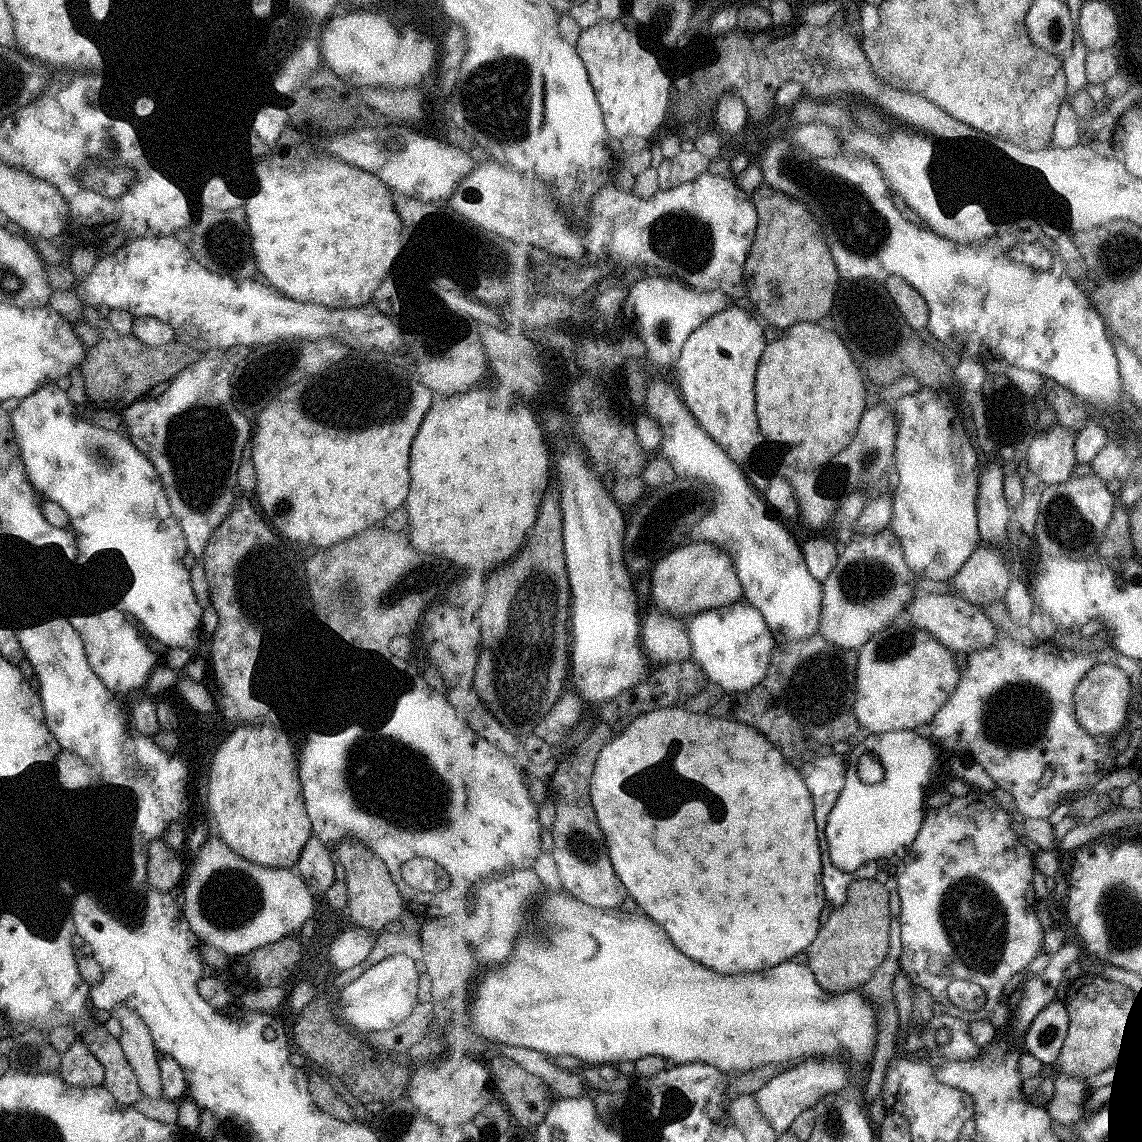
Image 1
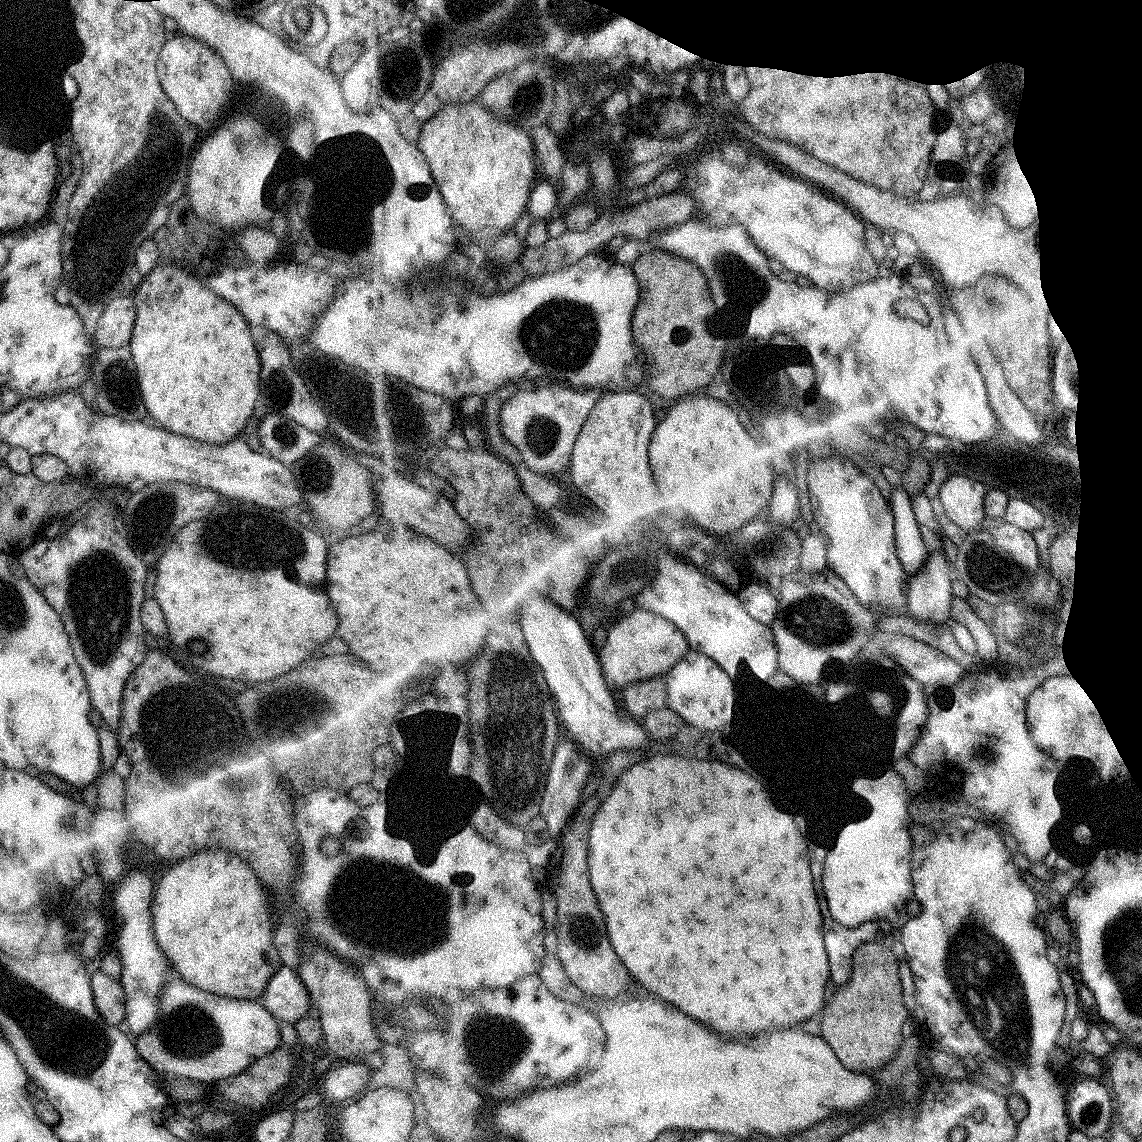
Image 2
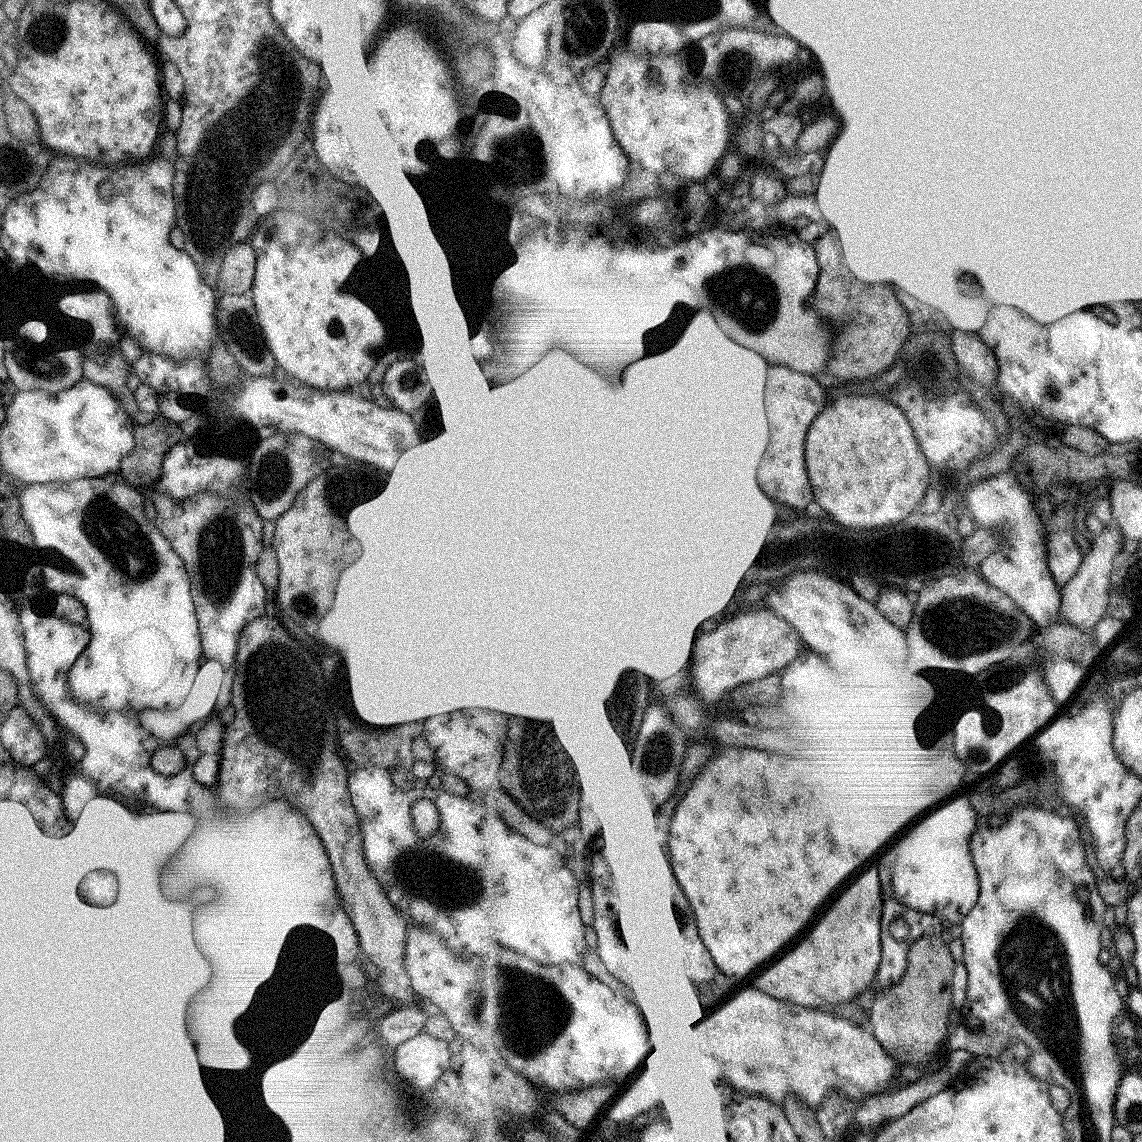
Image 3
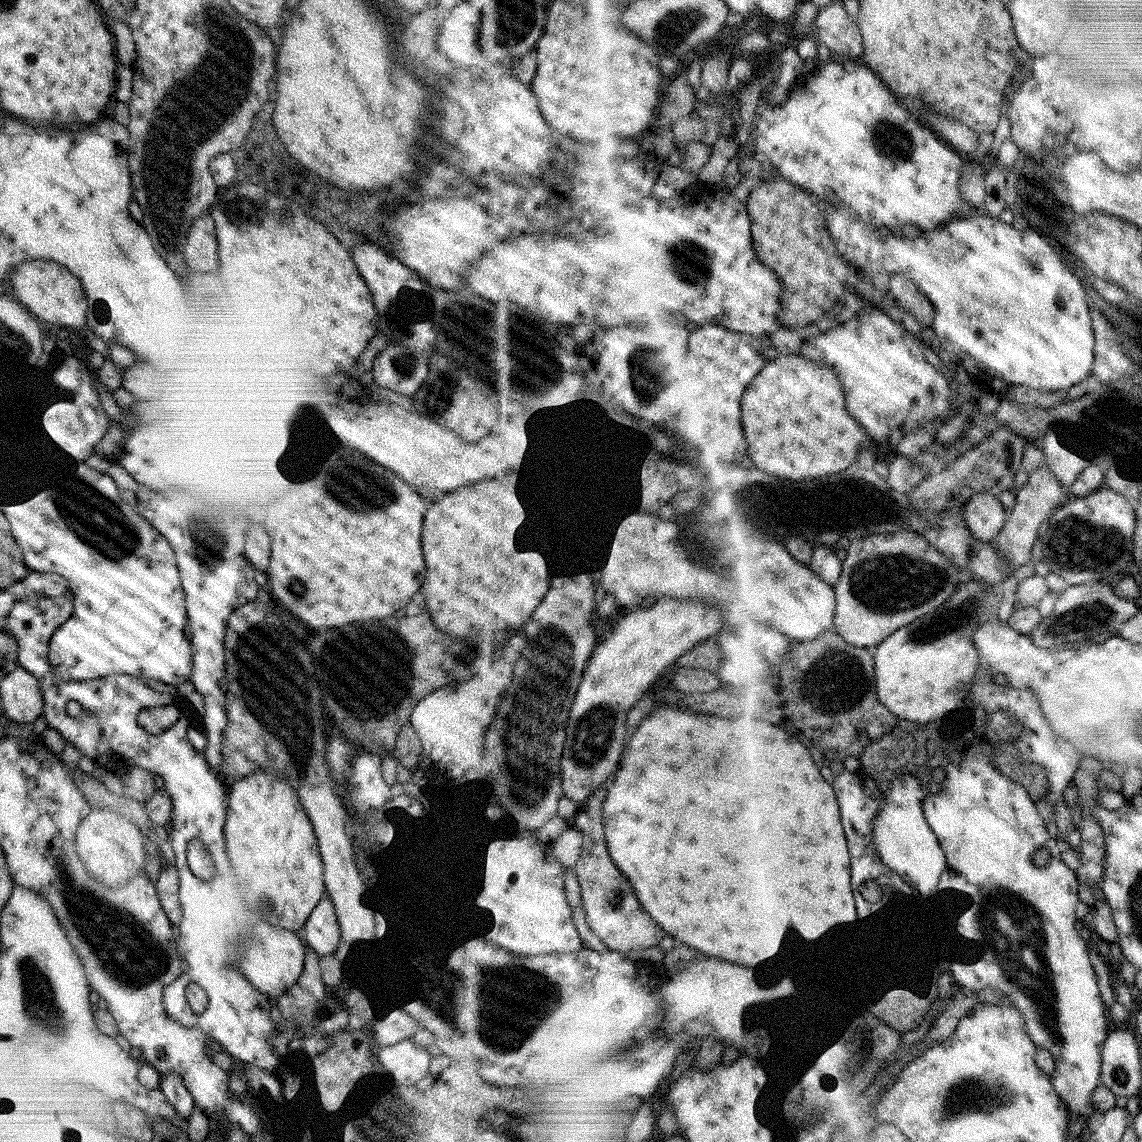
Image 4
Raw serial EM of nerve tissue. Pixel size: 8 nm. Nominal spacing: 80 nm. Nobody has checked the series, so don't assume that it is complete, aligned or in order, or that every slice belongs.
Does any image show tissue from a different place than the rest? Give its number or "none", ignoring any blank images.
none

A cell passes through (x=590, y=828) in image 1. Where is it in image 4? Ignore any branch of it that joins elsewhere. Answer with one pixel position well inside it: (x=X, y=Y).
(x=611, y=907)

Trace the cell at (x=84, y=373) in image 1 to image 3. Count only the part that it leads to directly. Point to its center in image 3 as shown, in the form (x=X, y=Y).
(x=141, y=468)

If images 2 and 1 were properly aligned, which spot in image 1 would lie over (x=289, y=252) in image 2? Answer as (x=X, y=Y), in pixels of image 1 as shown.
(x=449, y=130)

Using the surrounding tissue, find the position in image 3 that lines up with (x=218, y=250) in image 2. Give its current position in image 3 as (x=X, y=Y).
(x=343, y=197)

